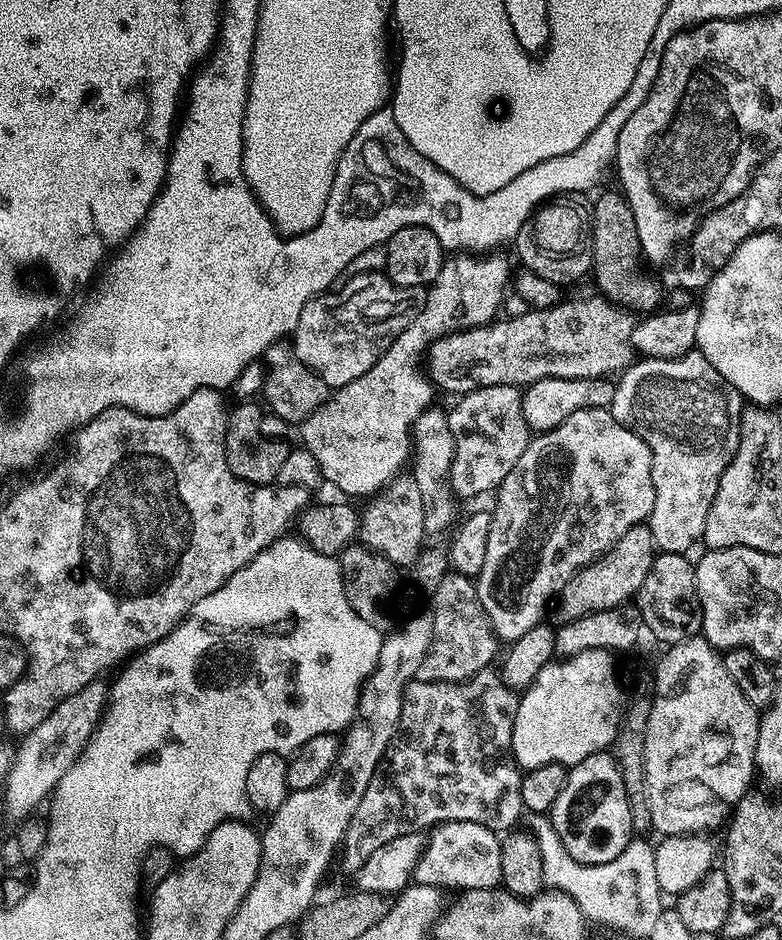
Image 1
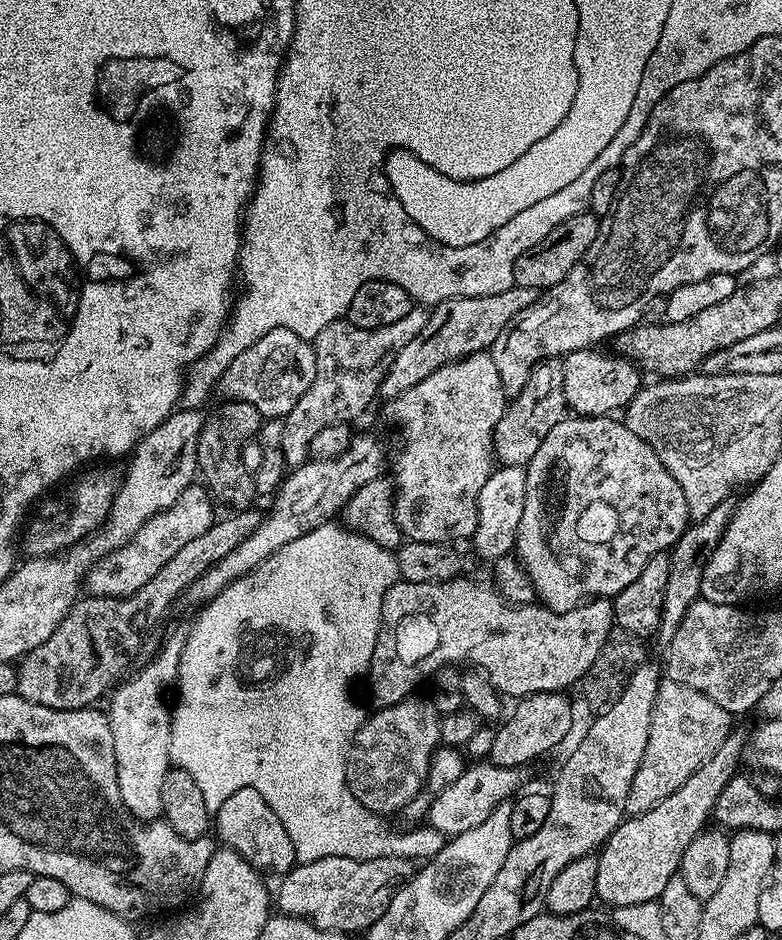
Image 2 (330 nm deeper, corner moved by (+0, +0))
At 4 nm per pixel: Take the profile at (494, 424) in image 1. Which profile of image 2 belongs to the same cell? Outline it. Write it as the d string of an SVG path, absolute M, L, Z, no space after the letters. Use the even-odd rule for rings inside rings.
M551 356L548 360L538 362L532 367L526 386L522 386L518 395L511 397L502 418L498 418L492 431L492 451L501 465L509 464L519 468L527 466L530 458L538 454L542 438L546 438L546 434L550 434L550 430L554 430L558 422L566 419L566 413L569 411L566 394L560 396L563 365L563 359L558 356Z

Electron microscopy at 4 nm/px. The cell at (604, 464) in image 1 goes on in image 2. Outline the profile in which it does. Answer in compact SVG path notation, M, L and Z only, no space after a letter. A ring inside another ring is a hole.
M573 415L558 422L558 426L542 438L538 454L534 454L526 466L526 498L514 555L526 574L530 574L539 603L551 612L574 610L589 598L615 598L634 582L634 578L638 578L638 574L642 574L650 558L667 553L690 523L682 486L678 486L674 474L666 470L651 446L642 442L642 438L638 438L638 434L627 428L620 418L605 419L603 424L608 436L596 440L600 424L599 416ZM548 536L580 536L578 544L582 546L586 544L586 538L593 540L596 536L606 536L606 540L592 542L588 560L592 570L576 570L576 562L552 562Z

